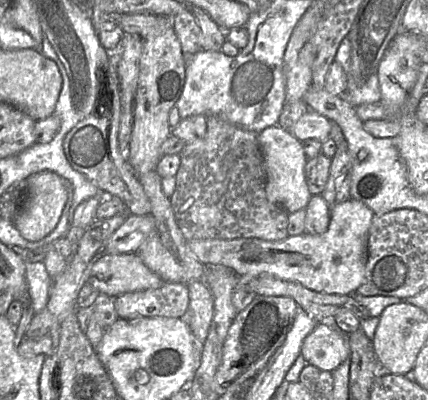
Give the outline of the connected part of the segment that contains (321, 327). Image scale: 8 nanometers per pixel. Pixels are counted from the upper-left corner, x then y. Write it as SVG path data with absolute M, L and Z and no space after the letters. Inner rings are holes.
M319 322L304 338L301 355L306 364L332 373L343 361L350 358L348 335Z

